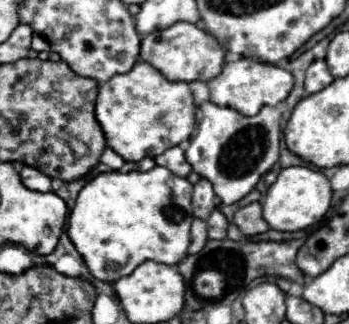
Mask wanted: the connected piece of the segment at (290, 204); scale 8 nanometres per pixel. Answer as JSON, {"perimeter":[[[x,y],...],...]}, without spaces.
{"perimeter":[[[285,167],[277,181],[269,187],[263,199],[263,217],[271,229],[277,231],[299,231],[311,227],[323,219],[331,205],[331,183],[319,171],[311,167]]]}

